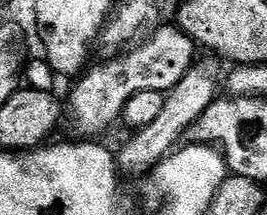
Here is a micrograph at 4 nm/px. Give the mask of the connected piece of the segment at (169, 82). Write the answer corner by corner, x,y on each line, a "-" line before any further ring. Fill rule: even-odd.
158,26
153,29
141,42
135,43
125,54
115,55
110,58
107,64
102,64
96,68
91,67
77,81
78,84
70,92
70,104
68,100
68,120
74,123
74,128
82,138
98,138
101,132
106,132
114,123
123,119
123,108
130,99
135,98
136,94
144,91
158,91
163,93
171,92
188,74
190,67
194,65
196,59
196,45
193,40
189,40
182,29
177,26
162,28

